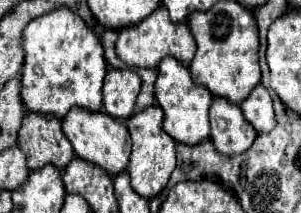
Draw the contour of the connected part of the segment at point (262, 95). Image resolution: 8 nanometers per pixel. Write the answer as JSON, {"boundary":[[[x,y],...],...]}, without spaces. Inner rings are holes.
{"boundary":[[[257,84],[255,90],[241,102],[243,116],[257,132],[271,132],[275,128],[275,112],[271,96],[263,84]]]}

